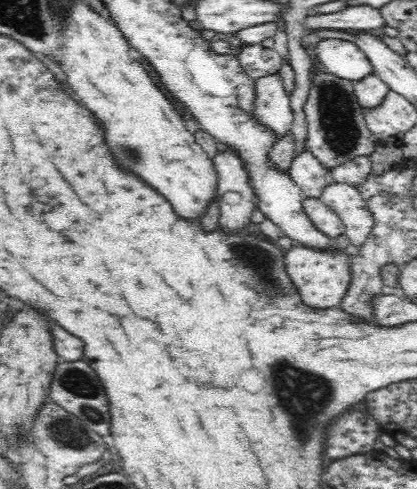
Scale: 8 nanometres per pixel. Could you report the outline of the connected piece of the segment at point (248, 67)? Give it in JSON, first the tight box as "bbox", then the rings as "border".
{"bbox":[236,44,283,80],"border":[[[250,44],[240,48],[236,57],[243,71],[254,80],[277,74],[283,63],[275,49],[264,47],[262,44]]]}

